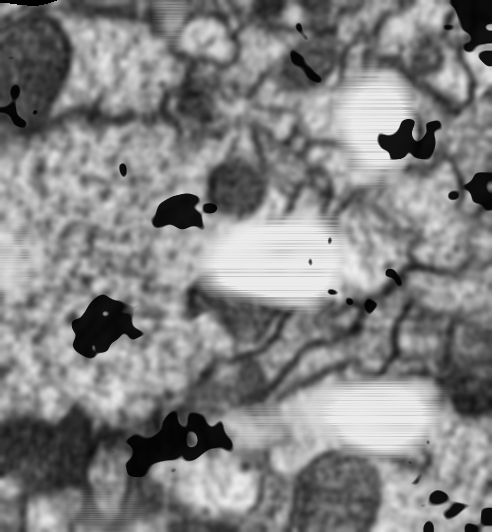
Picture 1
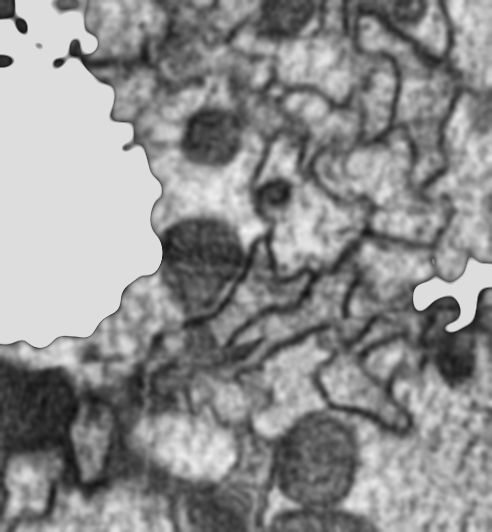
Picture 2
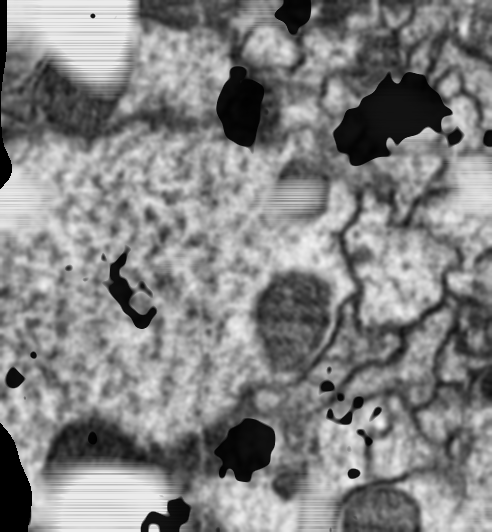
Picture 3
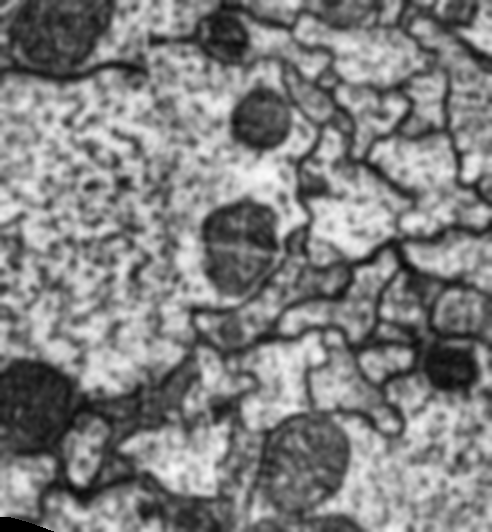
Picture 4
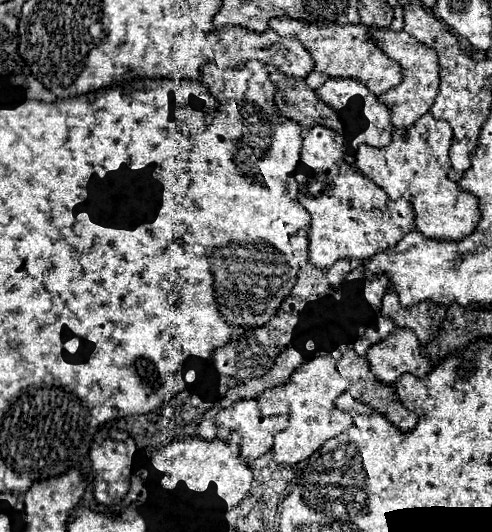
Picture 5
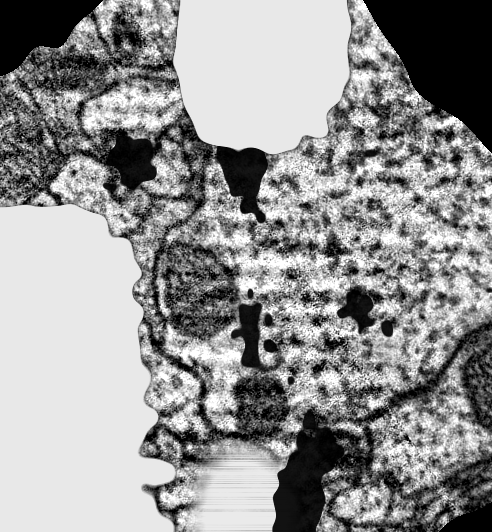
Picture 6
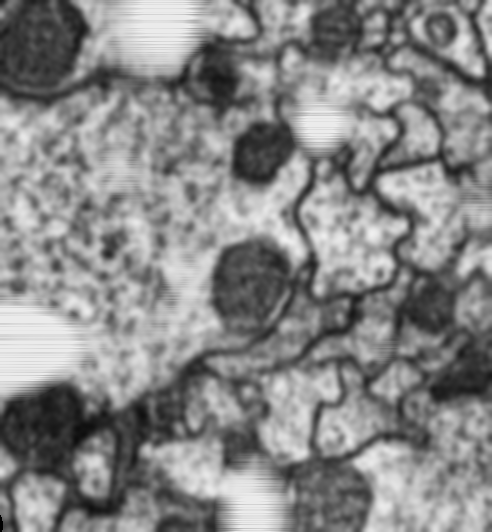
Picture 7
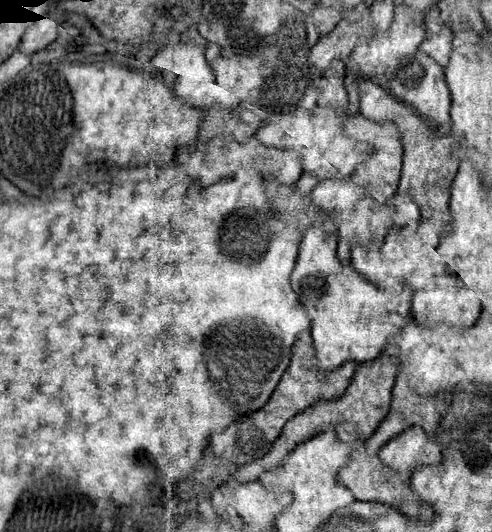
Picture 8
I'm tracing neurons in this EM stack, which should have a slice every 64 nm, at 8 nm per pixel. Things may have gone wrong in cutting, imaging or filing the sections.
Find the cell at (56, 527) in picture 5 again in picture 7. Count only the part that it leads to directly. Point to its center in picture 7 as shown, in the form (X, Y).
(39, 498)

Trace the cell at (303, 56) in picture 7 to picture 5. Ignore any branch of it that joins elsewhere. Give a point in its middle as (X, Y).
(340, 51)

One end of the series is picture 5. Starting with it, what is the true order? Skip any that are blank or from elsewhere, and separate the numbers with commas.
5, 8, 2, 1, 4, 3, 6, 7

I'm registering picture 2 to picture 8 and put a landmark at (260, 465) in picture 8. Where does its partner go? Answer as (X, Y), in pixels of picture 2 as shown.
(240, 366)

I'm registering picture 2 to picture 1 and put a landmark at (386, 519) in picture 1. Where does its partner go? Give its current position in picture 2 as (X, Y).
(367, 479)

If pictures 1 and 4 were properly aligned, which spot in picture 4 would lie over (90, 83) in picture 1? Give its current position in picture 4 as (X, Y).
(129, 40)

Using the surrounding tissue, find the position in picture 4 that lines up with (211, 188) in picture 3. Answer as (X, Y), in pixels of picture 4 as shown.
(176, 103)

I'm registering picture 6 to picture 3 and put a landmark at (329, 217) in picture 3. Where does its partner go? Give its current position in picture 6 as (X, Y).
(222, 389)

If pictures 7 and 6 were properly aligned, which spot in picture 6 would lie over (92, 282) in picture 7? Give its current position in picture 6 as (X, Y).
(331, 210)

